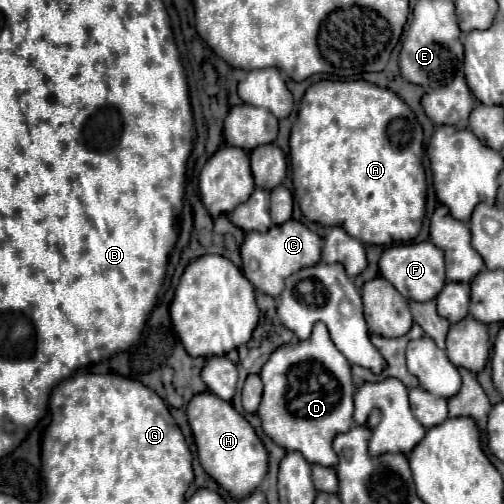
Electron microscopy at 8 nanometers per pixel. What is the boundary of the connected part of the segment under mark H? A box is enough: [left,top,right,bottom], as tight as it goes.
[187,392,269,502]

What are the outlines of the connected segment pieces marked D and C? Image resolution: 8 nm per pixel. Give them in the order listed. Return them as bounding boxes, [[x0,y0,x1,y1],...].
[[259,322,353,466],[241,220,321,298]]

